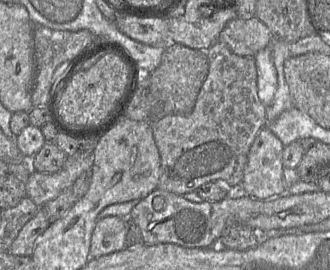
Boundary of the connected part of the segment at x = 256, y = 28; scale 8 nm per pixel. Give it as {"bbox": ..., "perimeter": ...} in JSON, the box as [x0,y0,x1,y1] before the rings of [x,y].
{"bbox":[218,18,272,57],"perimeter":[[[258,18],[232,19],[227,22],[218,37],[218,42],[243,57],[254,57],[272,41],[270,29]]]}

